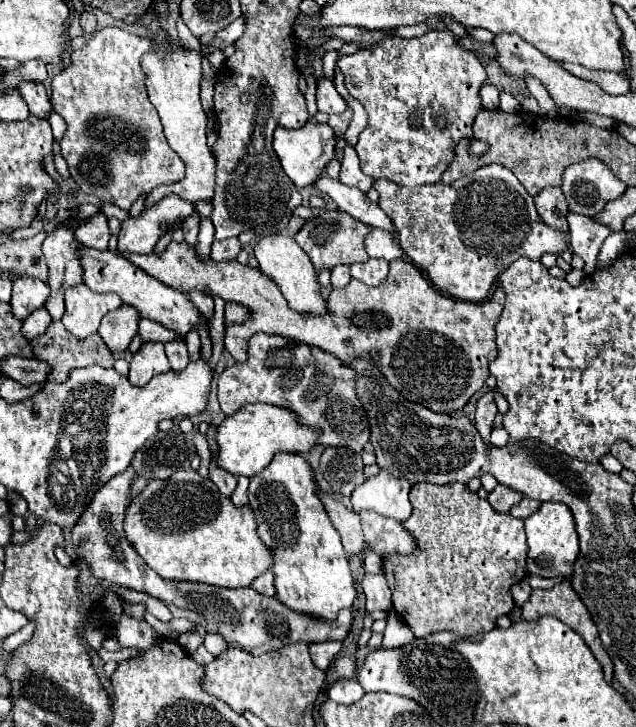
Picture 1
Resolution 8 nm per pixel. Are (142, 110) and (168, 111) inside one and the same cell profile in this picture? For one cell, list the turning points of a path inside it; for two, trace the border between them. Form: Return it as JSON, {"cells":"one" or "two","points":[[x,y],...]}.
{"cells":"two","points":[[143,71],[149,101],[155,106],[164,127],[165,137],[174,151]]}

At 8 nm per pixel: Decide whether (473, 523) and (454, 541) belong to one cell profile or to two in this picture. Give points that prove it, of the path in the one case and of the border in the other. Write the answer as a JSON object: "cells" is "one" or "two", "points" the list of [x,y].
{"cells":"one","points":[[470,537]]}

